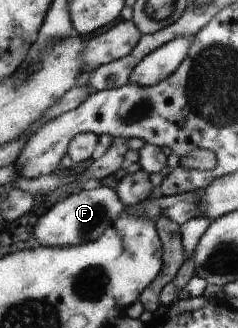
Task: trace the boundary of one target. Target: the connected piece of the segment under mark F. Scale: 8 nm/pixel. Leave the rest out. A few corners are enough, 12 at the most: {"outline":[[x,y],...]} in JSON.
{"outline":[[99,184],[64,195],[36,218],[44,248],[98,240],[124,209]]}

